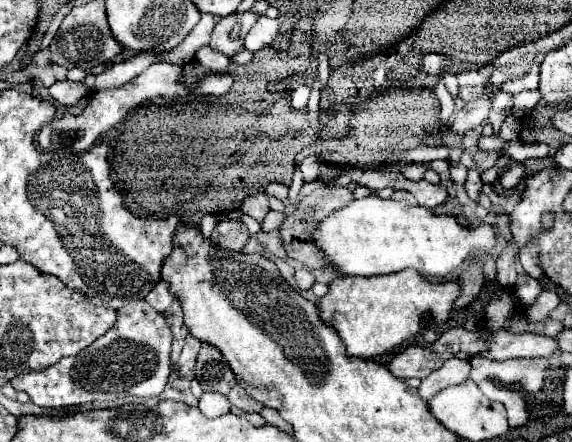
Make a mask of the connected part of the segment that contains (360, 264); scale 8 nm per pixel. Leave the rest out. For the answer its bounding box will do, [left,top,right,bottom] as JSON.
[312,197,496,277]

